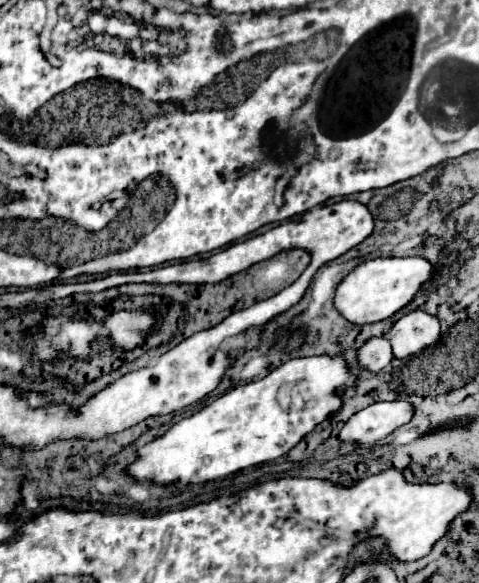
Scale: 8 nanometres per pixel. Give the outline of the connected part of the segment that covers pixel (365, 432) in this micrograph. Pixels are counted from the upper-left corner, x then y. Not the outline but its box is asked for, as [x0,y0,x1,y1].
[339,398,415,444]

